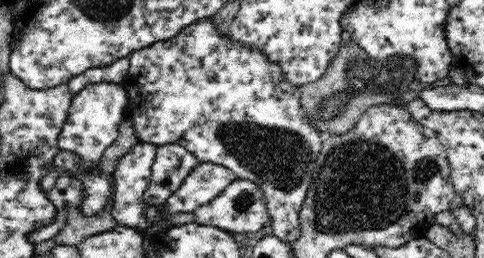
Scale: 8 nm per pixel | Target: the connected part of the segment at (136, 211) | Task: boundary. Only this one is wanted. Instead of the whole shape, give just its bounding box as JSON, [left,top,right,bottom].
[111,142,157,235]

